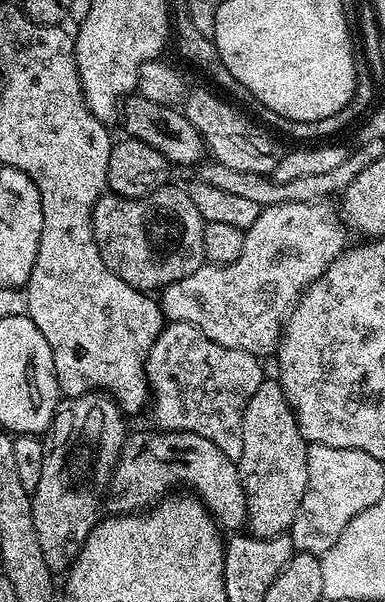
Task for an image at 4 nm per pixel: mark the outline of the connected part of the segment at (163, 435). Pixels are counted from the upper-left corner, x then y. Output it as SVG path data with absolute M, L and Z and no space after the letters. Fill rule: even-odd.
M153 428L153 430L140 430L137 434L129 433L125 437L116 464L112 467L112 476L108 480L106 490L107 493L112 493L112 498L116 502L128 501L132 505L129 507L146 508L167 491L164 490L167 486L172 486L175 482L189 482L190 485L196 486L195 497L207 506L213 518L225 531L236 532L245 525L246 496L242 488L239 465L232 462L230 456L226 456L226 452L218 448L218 444L210 444L206 436L198 436L189 430Z

